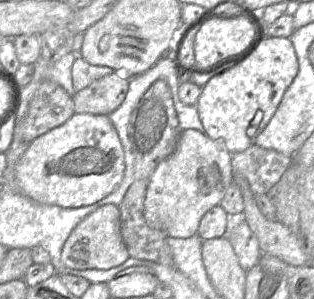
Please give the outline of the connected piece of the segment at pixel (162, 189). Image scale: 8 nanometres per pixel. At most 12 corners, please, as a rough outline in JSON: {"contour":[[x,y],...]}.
{"contour":[[187,129],[154,170],[147,224],[197,235],[233,182],[222,141]]}

